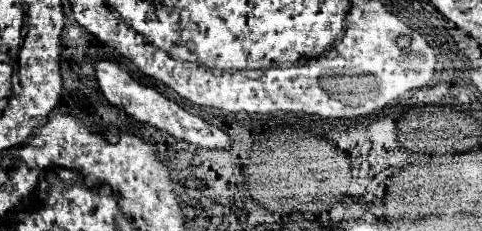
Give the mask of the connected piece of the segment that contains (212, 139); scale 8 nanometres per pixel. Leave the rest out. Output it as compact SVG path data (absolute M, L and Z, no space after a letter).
M100 60L94 64L96 68L96 80L100 84L100 90L102 94L106 96L106 100L112 104L112 106L118 106L122 108L126 114L130 114L132 118L140 120L140 122L146 122L158 130L164 130L168 134L172 134L176 140L184 140L184 142L190 142L194 146L202 146L202 148L228 148L230 146L230 136L226 132L222 132L220 128L204 122L200 116L196 114L190 114L186 110L182 110L176 102L164 98L160 92L156 92L154 88L150 86L144 86L140 82L136 82L124 68L120 68L118 64L114 62L108 62L108 60Z

